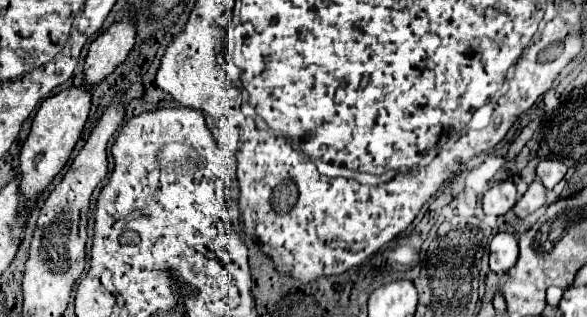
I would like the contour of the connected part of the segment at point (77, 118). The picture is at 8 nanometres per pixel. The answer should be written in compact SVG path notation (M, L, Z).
M71 86L67 90L61 90L59 94L43 100L39 106L31 132L21 148L21 164L19 172L23 174L21 180L21 192L27 198L27 204L35 204L37 196L43 192L43 188L53 180L53 176L65 166L69 160L81 130L85 126L85 120L91 110L91 90L85 90L85 86Z

